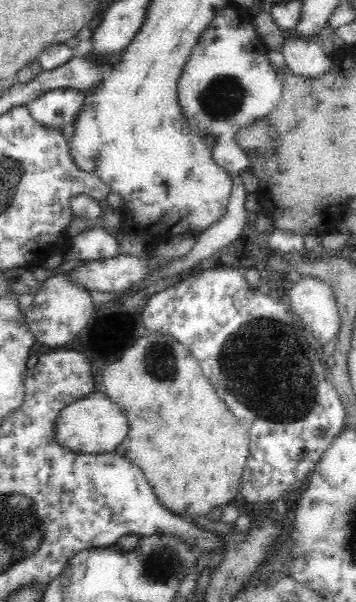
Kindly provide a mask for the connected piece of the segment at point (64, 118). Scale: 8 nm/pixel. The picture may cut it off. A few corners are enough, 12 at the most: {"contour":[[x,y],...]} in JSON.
{"contour":[[58,88],[26,106],[70,142],[85,92]]}

